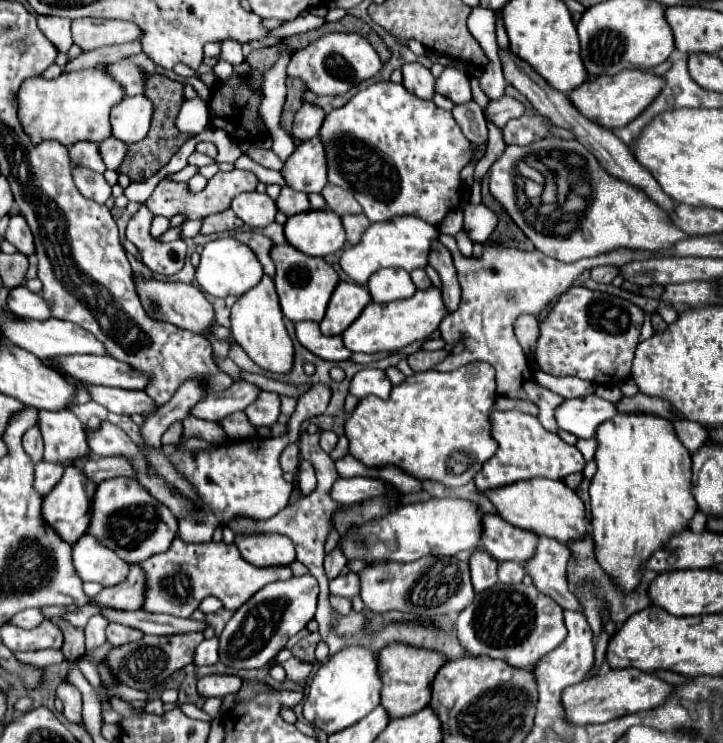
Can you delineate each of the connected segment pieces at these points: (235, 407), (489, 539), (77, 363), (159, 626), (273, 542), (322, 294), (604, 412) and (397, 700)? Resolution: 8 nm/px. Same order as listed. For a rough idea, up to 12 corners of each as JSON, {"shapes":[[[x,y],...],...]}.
{"shapes":[[[232,383],[210,393],[190,415],[224,419],[244,411],[262,389],[254,383]],[[484,515],[482,545],[494,559],[524,563],[538,535]],[[114,357],[46,359],[80,383],[144,389],[146,375]],[[104,609],[114,623],[150,635],[202,631],[208,623],[148,611]],[[236,535],[242,557],[256,567],[290,565],[284,535]],[[272,245],[274,283],[292,323],[324,317],[338,283],[322,257]],[[588,395],[556,409],[560,429],[590,439],[616,415],[614,403]],[[402,643],[378,655],[390,719],[430,703],[446,657]]]}

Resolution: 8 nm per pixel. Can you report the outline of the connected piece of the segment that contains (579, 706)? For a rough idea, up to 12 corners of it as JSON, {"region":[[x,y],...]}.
{"region":[[606,669],[566,687],[568,723],[606,723],[662,705],[670,685]]}

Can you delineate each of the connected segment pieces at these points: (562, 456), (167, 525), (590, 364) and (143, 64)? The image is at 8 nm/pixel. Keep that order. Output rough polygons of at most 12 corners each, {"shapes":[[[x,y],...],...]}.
{"shapes":[[[494,409],[498,451],[480,491],[584,471],[574,445],[534,415]],[[136,479],[96,487],[88,531],[126,563],[170,547],[178,521]],[[574,285],[540,323],[536,363],[630,377],[644,311]],[[140,53],[108,65],[124,85],[126,97],[142,95],[146,75],[162,73],[176,79],[174,71],[158,67]]]}

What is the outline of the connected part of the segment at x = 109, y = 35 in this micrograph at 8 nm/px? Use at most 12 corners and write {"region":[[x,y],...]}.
{"region":[[74,19],[72,37],[84,51],[142,37],[130,21]]}

